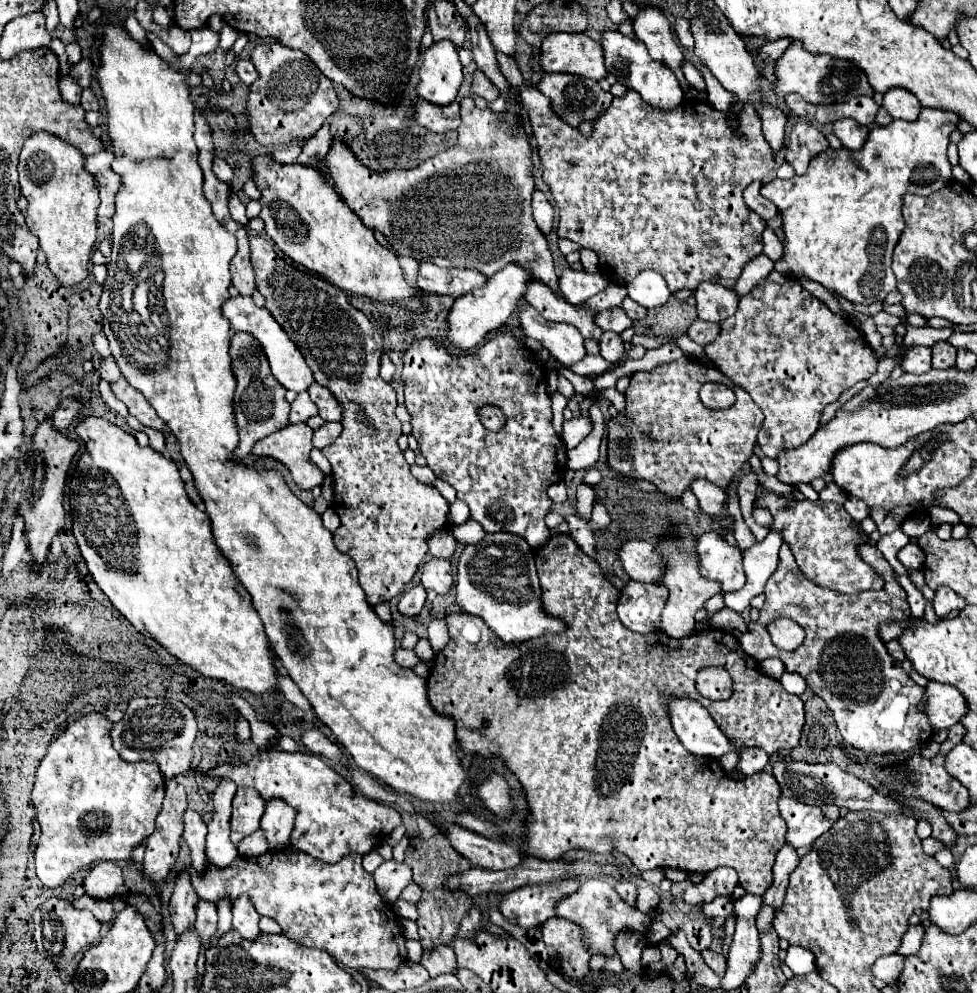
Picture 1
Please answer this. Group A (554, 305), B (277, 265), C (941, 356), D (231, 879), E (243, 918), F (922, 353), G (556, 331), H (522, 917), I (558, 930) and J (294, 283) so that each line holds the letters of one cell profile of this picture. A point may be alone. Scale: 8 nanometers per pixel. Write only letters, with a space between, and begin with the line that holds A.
A
B J
C
D
E
F
G
H
I

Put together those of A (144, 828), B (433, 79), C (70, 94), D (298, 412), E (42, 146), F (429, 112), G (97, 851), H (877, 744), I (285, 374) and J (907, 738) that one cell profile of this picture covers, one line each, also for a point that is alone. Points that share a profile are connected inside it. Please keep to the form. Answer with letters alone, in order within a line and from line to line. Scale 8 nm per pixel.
A G
B
C
D
E
F
H J
I

